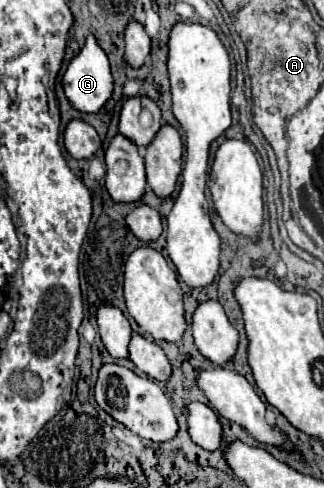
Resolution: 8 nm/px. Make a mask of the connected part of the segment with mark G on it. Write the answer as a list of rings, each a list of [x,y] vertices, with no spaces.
[[[87,36],[87,42],[81,48],[81,52],[67,66],[61,84],[63,84],[63,90],[69,98],[69,102],[79,112],[99,112],[103,108],[103,104],[111,98],[111,94],[113,94],[113,74],[111,74],[109,58],[103,52],[103,48],[97,44],[95,36]]]

